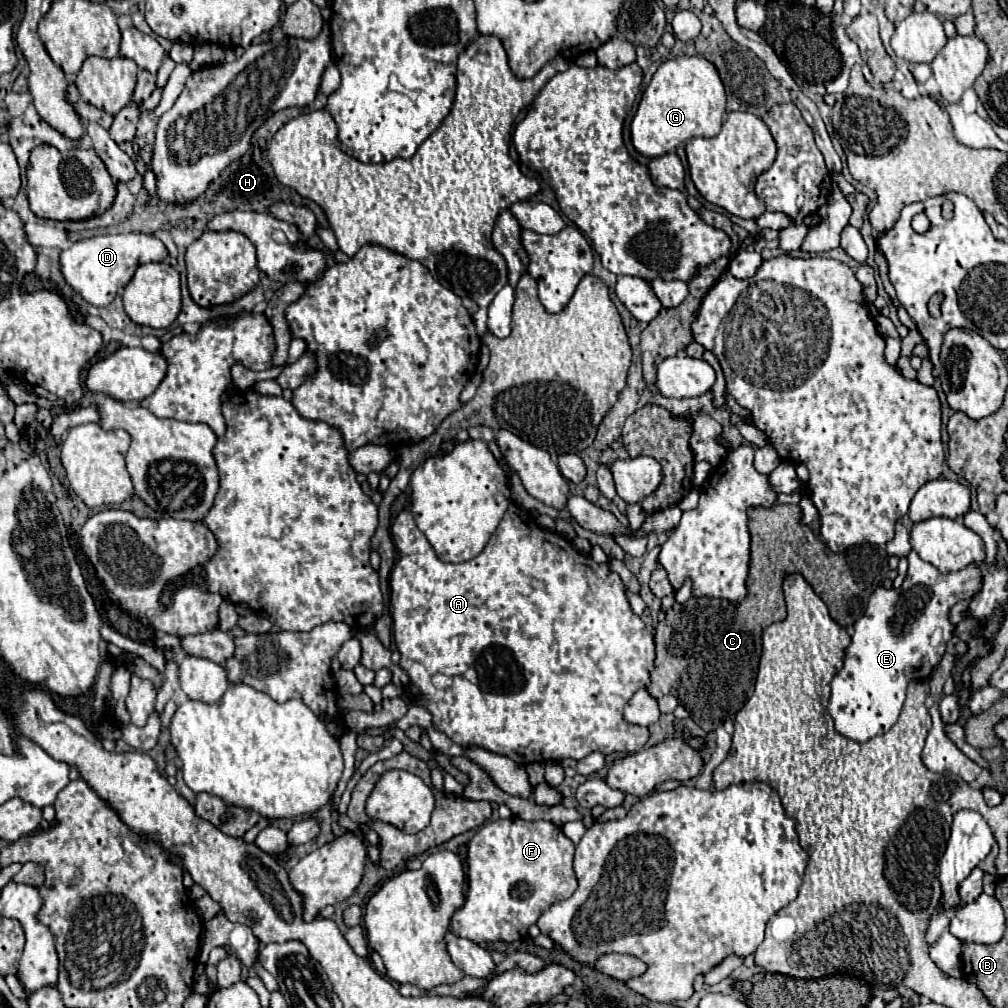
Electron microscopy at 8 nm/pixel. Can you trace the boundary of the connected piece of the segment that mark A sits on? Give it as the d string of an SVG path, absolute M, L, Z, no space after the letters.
M510 504L508 512L500 520L496 532L490 536L490 542L480 552L480 556L462 564L446 564L438 560L426 536L418 530L410 510L402 510L396 516L392 524L392 540L400 554L390 574L390 602L392 602L392 622L394 622L392 634L396 648L402 654L400 668L404 668L412 678L412 686L408 688L408 692L412 696L414 692L422 692L422 698L416 698L416 702L432 712L434 726L438 730L448 734L448 738L452 738L460 746L478 744L494 754L512 758L520 766L532 762L550 762L550 760L560 762L564 758L582 760L592 752L634 754L644 748L644 744L650 738L648 728L626 722L622 712L626 702L632 698L632 694L650 682L650 674L654 670L654 638L648 632L646 624L642 628L642 618L632 612L630 602L626 598L626 588L620 576L610 568L610 562L592 564L592 558L588 554L582 552L578 554L578 550L568 540L564 540L556 532L538 526L536 520L516 504Z

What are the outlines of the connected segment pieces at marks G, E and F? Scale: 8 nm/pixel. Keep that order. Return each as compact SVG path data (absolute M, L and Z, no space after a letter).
M678 56L660 64L642 94L632 120L632 144L648 158L676 150L678 144L702 136L712 138L720 132L726 112L726 92L718 70L702 56Z
M910 552L908 564L910 564L908 574L900 588L892 588L892 590L876 588L872 592L864 616L854 624L856 632L852 636L850 646L846 648L844 666L830 682L832 694L828 700L828 712L836 724L836 730L854 742L868 742L878 734L886 734L896 724L904 704L908 682L914 678L928 678L930 672L942 660L946 652L946 644L954 636L954 624L950 622L950 608L960 600L972 598L976 592L980 592L982 586L982 570L978 562L972 562L958 572L942 574L932 564L920 560L916 552Z
M512 816L508 820L494 820L486 824L468 842L468 894L464 906L452 916L450 932L476 944L500 940L514 942L526 938L528 928L536 924L544 910L548 910L556 902L570 898L576 892L578 884L572 870L572 858L574 844L566 840L562 830L552 822L526 822L518 816Z

